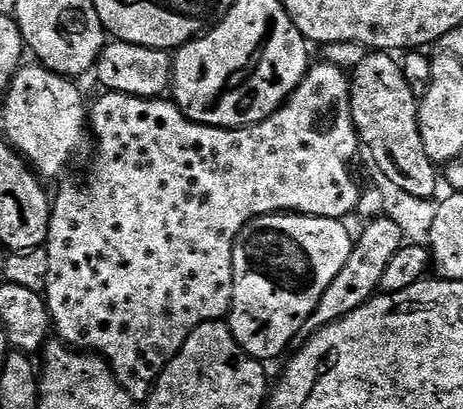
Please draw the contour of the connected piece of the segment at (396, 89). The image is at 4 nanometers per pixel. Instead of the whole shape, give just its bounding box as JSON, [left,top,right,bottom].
[350,51,439,200]

